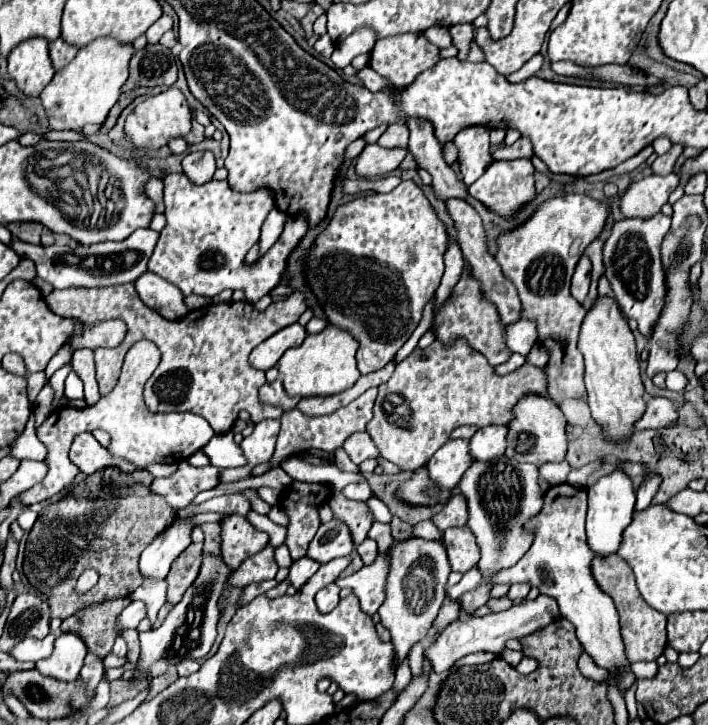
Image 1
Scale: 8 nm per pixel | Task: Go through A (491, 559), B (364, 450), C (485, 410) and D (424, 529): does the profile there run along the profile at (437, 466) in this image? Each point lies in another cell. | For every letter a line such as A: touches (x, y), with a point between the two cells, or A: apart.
A: touches (464, 472)
B: apart
C: touches (437, 450)
D: apart

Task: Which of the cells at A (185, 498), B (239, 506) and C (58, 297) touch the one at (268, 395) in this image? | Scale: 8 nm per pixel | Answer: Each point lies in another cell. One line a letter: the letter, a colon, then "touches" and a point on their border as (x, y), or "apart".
A: apart
B: apart
C: touches (267, 402)

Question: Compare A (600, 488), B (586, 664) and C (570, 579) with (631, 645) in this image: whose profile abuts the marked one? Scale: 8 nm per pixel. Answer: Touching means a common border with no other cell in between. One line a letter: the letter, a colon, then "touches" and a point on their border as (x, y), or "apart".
A: touches (606, 557)
B: apart
C: touches (614, 606)

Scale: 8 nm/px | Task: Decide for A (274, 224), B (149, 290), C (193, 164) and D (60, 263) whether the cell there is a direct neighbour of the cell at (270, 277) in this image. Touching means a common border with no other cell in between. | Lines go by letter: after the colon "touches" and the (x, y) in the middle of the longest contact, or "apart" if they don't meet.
A: touches (277, 239)
B: touches (167, 280)
C: touches (195, 182)
D: touches (153, 250)

